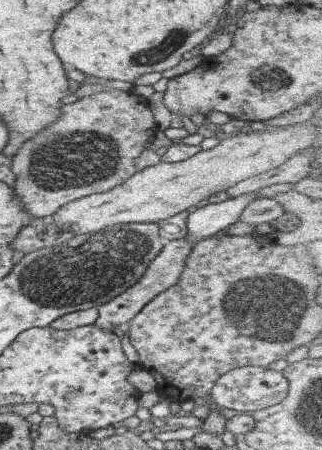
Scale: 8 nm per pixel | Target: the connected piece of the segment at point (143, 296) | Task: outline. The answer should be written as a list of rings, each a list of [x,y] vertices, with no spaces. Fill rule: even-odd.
[[[184,238],[179,240],[163,241],[160,252],[156,254],[149,263],[142,277],[124,292],[118,293],[118,296],[108,302],[97,306],[97,317],[93,322],[98,328],[111,330],[112,326],[126,326],[126,323],[159,292],[167,290],[178,282],[182,273],[185,260],[190,255],[191,244],[188,244]]]

